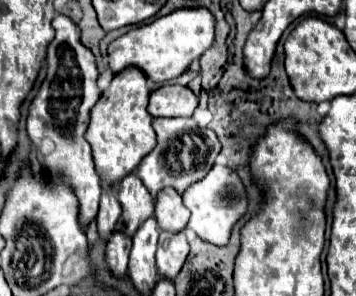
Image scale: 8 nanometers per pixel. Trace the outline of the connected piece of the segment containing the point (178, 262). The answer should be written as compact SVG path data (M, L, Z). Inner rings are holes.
M162 232L158 240L158 252L156 252L156 266L160 278L174 280L176 274L182 270L188 256L188 240L184 232L172 234Z

